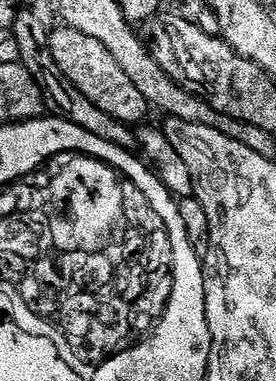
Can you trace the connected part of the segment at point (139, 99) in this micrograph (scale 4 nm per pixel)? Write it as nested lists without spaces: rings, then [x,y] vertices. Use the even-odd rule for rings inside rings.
[[[63,25],[57,27],[57,31],[53,30],[48,36],[48,48],[52,50],[51,58],[58,69],[62,69],[65,77],[103,113],[108,113],[110,117],[125,124],[143,124],[147,120],[144,118],[150,114],[146,97],[142,97],[142,93],[138,93],[138,88],[134,86],[134,81],[126,77],[122,65],[118,65],[114,59],[114,53],[110,53],[102,41],[88,37],[86,33],[78,33],[78,29]]]

